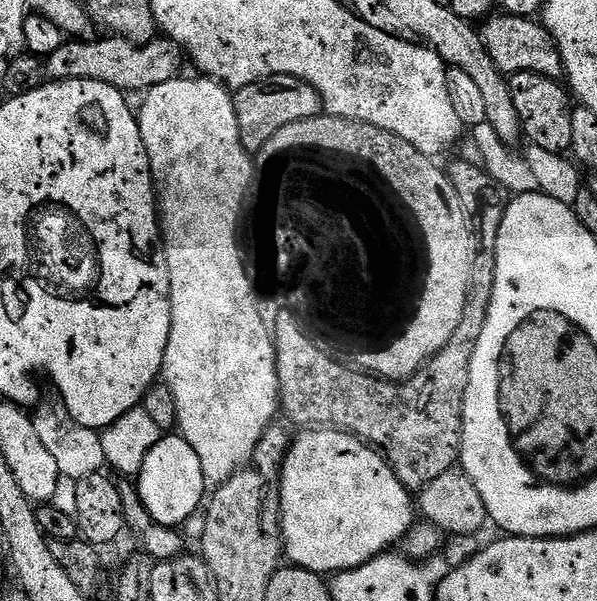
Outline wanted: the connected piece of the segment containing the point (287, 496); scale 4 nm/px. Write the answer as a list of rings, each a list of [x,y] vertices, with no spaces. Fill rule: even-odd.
[[[314,426],[309,430],[299,432],[302,433],[293,437],[291,446],[286,451],[286,456],[282,460],[282,476],[278,479],[280,502],[282,503],[282,546],[285,559],[295,568],[312,570],[319,574],[327,574],[326,572],[337,574],[364,566],[364,562],[368,562],[373,556],[381,556],[383,552],[393,549],[395,547],[394,543],[397,540],[399,543],[415,523],[416,504],[412,499],[411,489],[404,487],[400,482],[400,478],[396,478],[396,474],[390,468],[390,463],[385,456],[377,448],[367,444],[366,441],[359,440],[357,436],[352,436],[348,432],[340,432],[337,428]]]

